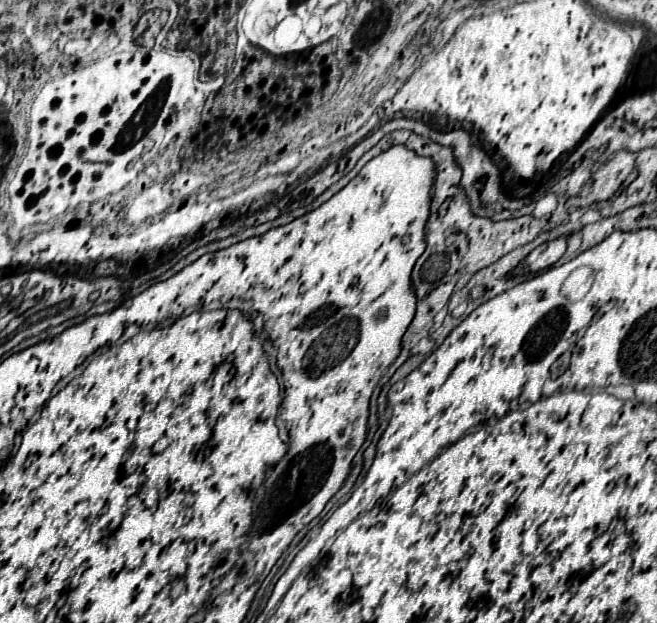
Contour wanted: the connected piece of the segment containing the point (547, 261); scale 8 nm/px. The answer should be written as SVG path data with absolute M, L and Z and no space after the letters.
M559 236L551 242L545 242L541 244L539 248L535 248L527 258L525 262L529 264L529 270L531 272L539 272L539 270L545 270L545 268L551 268L567 250L567 242L569 242L569 236Z

